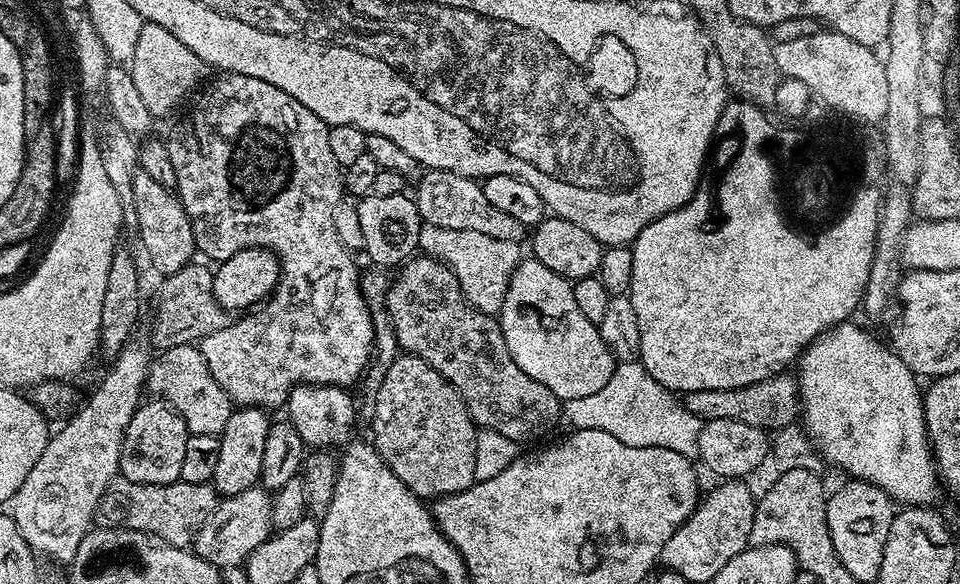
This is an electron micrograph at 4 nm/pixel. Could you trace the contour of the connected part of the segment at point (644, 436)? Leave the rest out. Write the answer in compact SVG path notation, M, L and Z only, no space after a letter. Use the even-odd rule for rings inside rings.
M628 362L617 363L616 368L610 374L610 382L606 382L606 386L598 390L598 394L589 394L586 398L574 398L567 401L567 411L568 408L572 411L571 427L573 429L606 430L606 434L614 434L614 438L618 438L618 442L626 446L658 446L666 450L674 450L674 454L682 454L689 458L699 457L698 434L702 421L694 414L690 414L690 410L686 410L683 403L658 405L656 413L645 418L644 432L636 432L636 372L632 367L633 365Z

